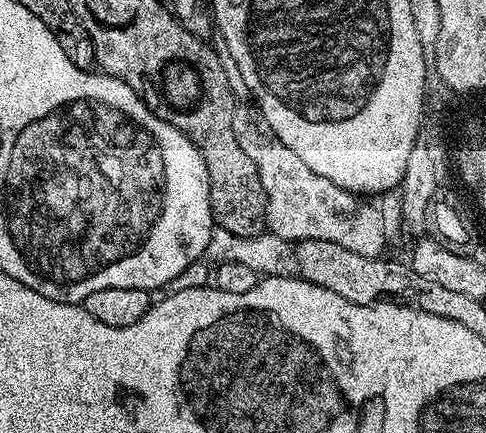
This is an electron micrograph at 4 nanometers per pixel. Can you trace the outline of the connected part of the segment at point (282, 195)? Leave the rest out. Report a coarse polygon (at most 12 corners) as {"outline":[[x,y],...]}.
{"outline":[[237,103],[234,138],[258,166],[267,231],[380,256],[379,207],[314,174]]}

